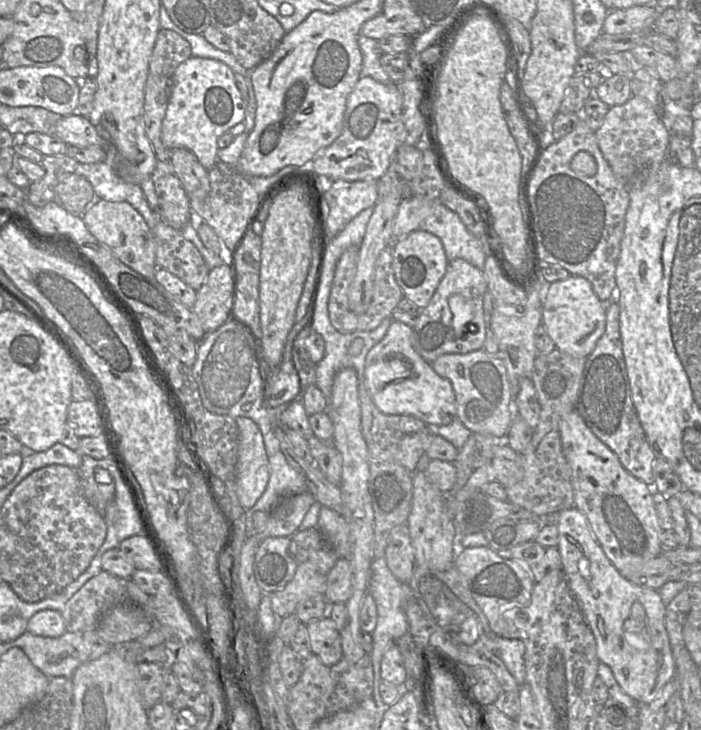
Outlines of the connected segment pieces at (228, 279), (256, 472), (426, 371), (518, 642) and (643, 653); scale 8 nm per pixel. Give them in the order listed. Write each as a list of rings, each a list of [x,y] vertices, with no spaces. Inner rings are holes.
[[[225,264],[209,270],[192,307],[205,334],[216,330],[233,316],[234,286],[234,268]]]
[[[246,417],[234,419],[239,429],[236,494],[244,509],[253,507],[267,488],[270,468],[263,435]]]
[[[392,321],[384,338],[367,354],[361,382],[375,406],[384,414],[419,418],[429,427],[456,420],[455,394],[451,382],[438,375],[431,363],[413,348],[413,328]]]
[[[493,631],[492,633],[495,636],[495,644],[497,655],[503,661],[505,667],[509,673],[514,677],[515,681],[519,686],[526,683],[526,671],[525,671],[525,642],[521,639],[507,639],[496,635]]]
[[[576,507],[557,512],[555,524],[559,532],[556,547],[561,556],[561,569],[595,637],[600,663],[611,668],[619,686],[636,703],[653,701],[676,676],[676,663],[665,627],[666,604],[659,591],[637,585],[619,573],[593,536],[586,516]],[[634,602],[643,605],[646,628],[653,636],[646,649],[632,646],[625,636],[623,625],[630,617]]]

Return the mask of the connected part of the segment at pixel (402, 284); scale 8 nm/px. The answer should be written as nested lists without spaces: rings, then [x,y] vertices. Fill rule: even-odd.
[[[417,229],[402,239],[394,240],[392,252],[393,273],[404,298],[418,307],[425,308],[445,275],[449,263],[441,240],[430,232]]]

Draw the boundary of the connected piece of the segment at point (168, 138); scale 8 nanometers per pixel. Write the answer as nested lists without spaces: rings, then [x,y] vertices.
[[[191,56],[182,62],[175,70],[171,93],[162,121],[162,140],[168,149],[185,148],[191,151],[201,163],[209,170],[218,162],[218,139],[231,127],[243,122],[246,104],[237,87],[234,72],[218,60]]]

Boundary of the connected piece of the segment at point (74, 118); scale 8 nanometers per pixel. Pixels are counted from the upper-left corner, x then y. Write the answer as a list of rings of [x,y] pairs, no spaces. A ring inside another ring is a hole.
[[[74,113],[63,116],[62,120],[55,127],[54,135],[68,146],[85,148],[91,145],[98,145],[107,151],[107,141],[98,135],[96,127],[88,117]]]

